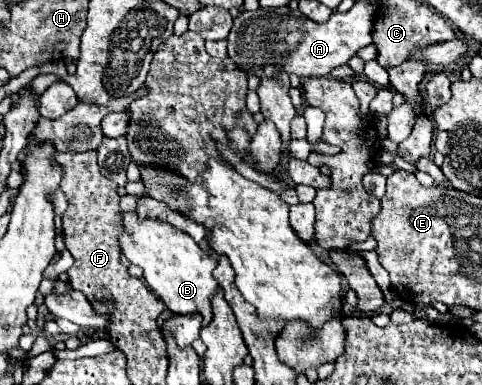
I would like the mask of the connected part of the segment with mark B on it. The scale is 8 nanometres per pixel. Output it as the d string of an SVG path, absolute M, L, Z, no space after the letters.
M120 212L124 220L124 234L120 236L122 254L144 270L144 280L150 290L174 314L200 314L202 326L212 320L212 296L218 292L218 282L212 276L216 258L206 254L188 234L172 230L170 224L158 220L140 220L136 212Z

